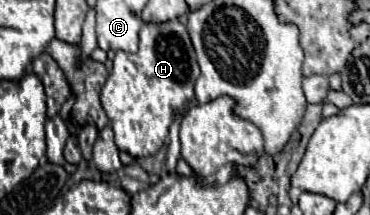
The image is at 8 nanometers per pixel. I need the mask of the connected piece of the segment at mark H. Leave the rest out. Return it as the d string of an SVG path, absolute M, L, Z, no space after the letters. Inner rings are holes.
M179 19L143 23L139 31L139 51L117 51L111 75L101 89L101 103L115 131L117 147L133 157L155 155L169 135L175 113L195 97L193 85L197 77L199 65L187 27Z

